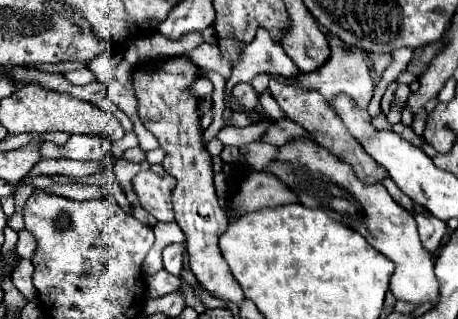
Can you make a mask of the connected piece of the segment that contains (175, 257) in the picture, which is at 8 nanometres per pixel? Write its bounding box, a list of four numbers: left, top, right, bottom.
[163,244,183,276]

